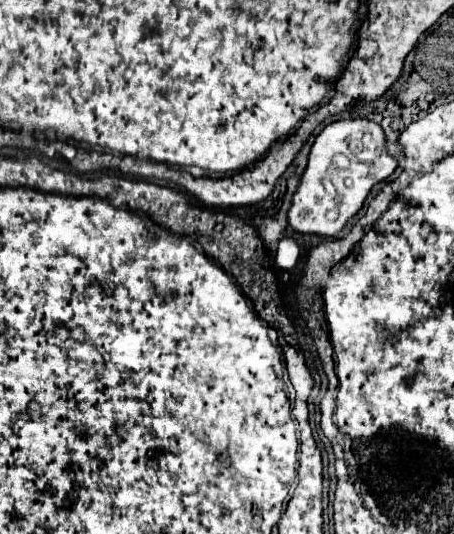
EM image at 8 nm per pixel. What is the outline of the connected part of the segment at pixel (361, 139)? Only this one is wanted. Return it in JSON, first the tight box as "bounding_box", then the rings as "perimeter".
{"bounding_box":[289,120,397,236],"perimeter":[[[339,120],[315,138],[307,170],[293,196],[289,226],[301,234],[335,236],[359,212],[371,188],[391,176],[397,168],[393,156],[385,152],[385,134],[379,124],[359,120]]]}

